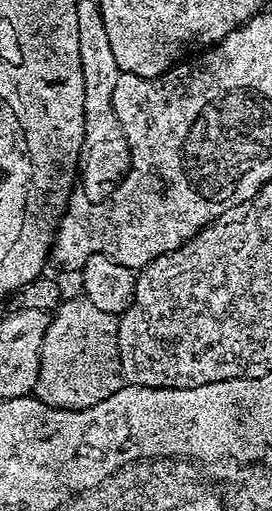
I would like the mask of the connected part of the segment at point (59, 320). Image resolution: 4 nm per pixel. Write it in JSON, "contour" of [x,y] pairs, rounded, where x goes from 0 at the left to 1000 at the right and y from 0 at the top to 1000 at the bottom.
{"contour":[[[235,583],[184,618],[173,650],[143,691],[143,740],[121,751],[125,779],[176,796],[235,796],[287,804],[298,796],[357,793],[386,777],[456,755],[438,728],[430,652],[438,626],[401,613],[371,613],[324,585]]]}

